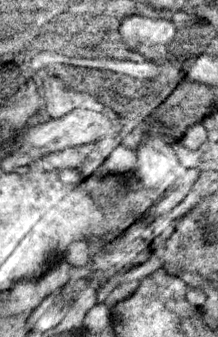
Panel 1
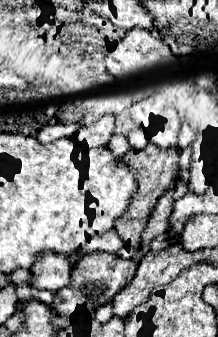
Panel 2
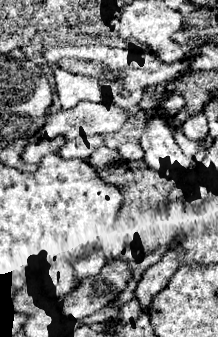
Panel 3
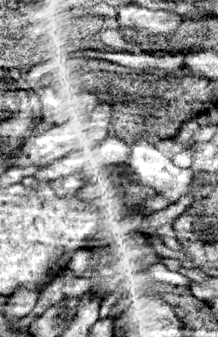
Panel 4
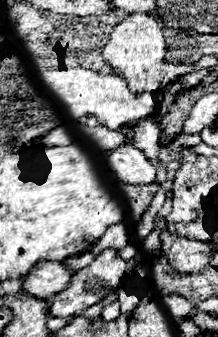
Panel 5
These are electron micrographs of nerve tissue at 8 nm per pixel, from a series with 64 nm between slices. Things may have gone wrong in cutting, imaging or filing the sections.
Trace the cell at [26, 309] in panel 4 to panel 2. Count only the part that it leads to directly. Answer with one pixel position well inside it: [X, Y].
[50, 272]

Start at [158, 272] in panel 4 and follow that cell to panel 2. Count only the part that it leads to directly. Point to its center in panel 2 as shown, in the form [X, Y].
[172, 318]

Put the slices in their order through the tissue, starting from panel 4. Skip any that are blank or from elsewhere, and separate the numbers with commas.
4, 1, 3, 5, 2

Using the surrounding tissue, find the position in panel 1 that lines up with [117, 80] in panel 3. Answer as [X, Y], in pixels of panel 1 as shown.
[115, 88]

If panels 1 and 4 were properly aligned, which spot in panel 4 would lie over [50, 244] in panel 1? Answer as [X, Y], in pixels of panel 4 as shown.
[54, 254]

